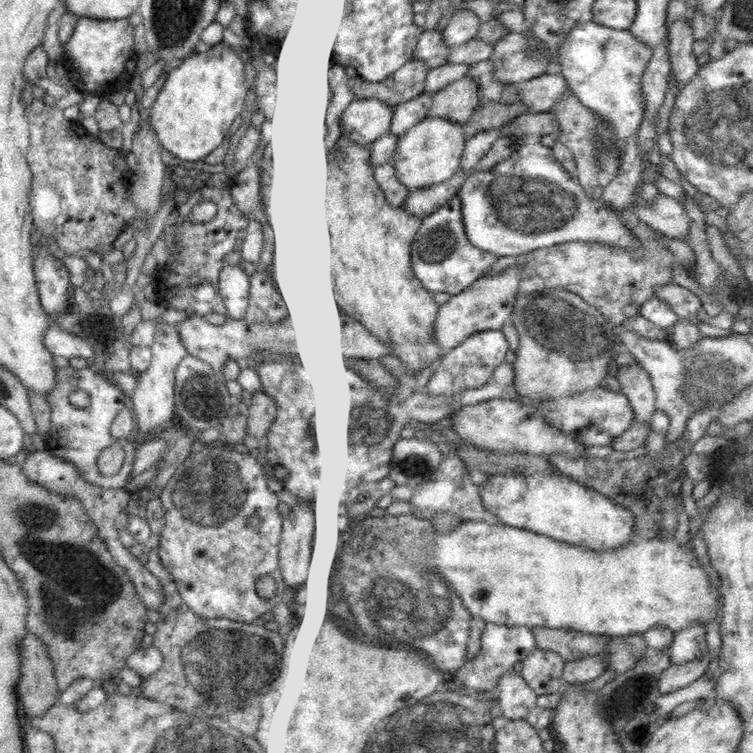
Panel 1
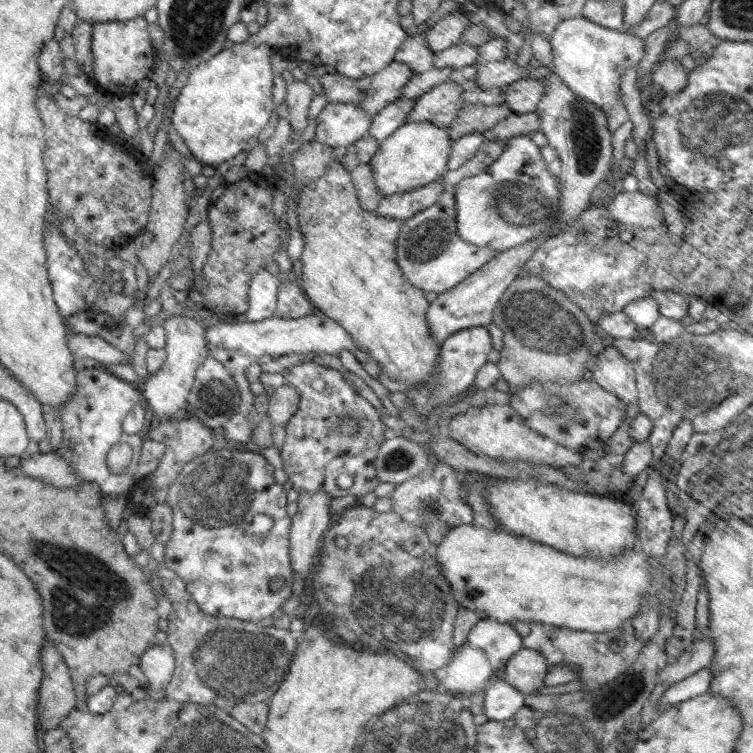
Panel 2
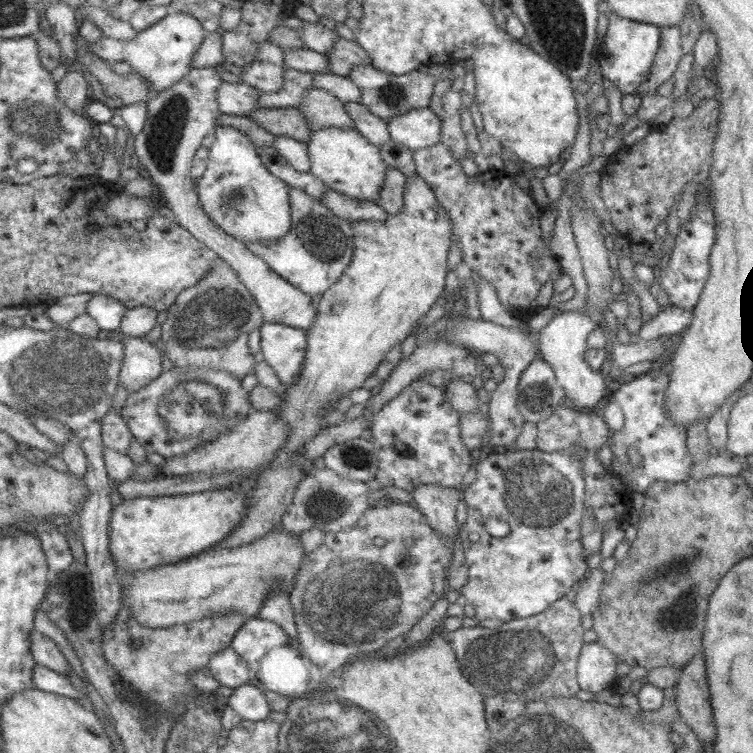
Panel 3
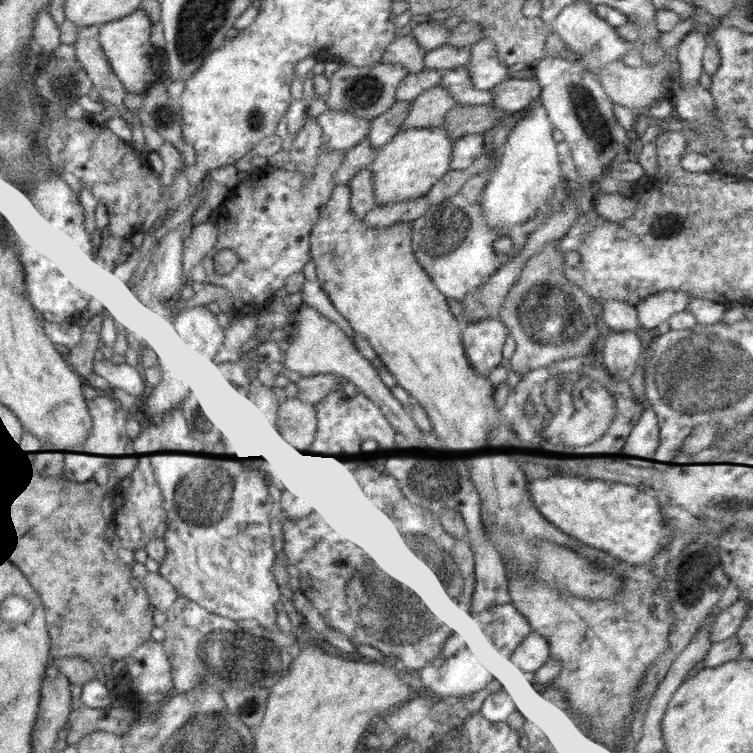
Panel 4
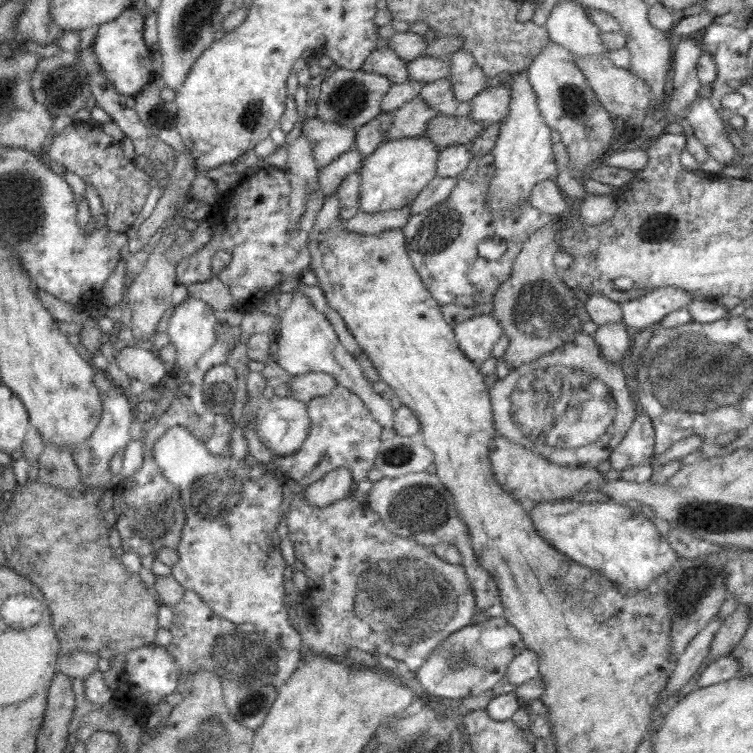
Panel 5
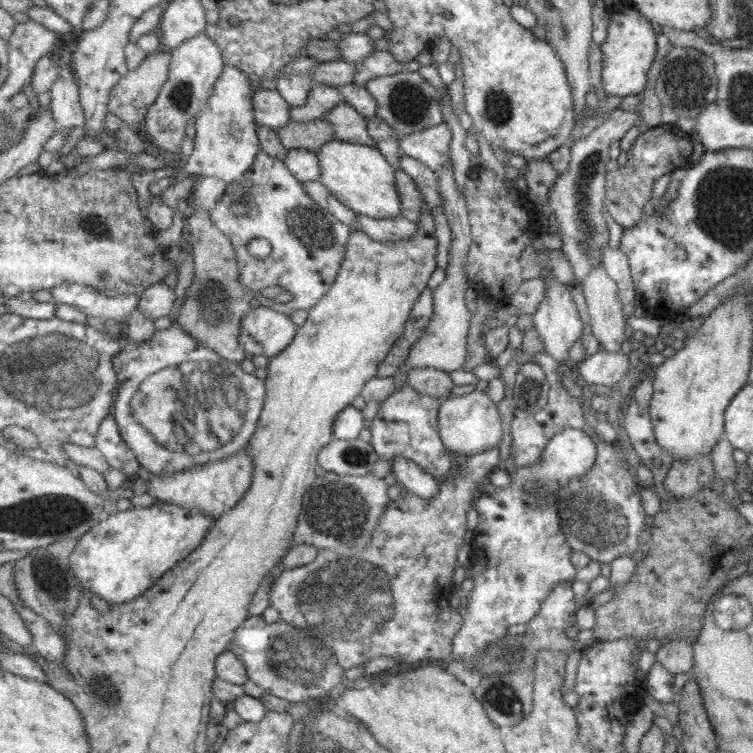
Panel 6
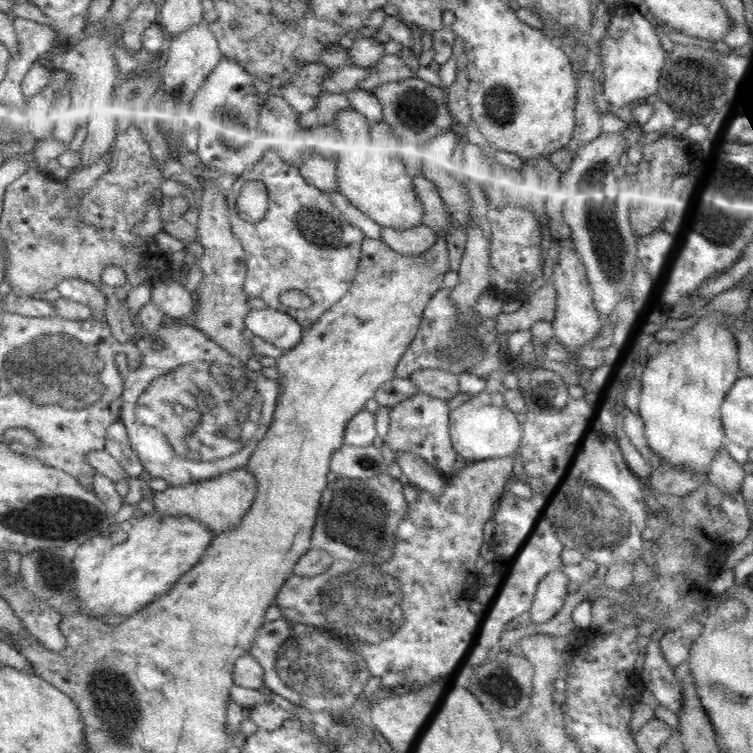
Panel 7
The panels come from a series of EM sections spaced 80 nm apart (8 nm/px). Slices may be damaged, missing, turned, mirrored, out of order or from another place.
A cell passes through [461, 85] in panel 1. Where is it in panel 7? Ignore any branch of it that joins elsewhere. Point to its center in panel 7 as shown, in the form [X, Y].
[356, 128]

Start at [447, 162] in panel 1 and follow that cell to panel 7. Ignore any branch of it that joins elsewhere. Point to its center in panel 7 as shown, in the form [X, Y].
[382, 187]

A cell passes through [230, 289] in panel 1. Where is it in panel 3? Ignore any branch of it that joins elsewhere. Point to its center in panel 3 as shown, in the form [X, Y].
[491, 310]

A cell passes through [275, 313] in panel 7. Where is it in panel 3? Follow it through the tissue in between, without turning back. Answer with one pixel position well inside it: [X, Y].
[284, 347]

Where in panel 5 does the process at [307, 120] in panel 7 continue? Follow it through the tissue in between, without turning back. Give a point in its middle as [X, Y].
[438, 94]

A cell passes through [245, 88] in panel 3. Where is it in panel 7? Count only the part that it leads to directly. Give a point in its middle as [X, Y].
[277, 116]

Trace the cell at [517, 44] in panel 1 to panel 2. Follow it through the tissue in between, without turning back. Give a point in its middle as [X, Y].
[492, 69]

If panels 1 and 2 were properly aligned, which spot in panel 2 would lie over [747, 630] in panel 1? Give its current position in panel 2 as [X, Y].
[735, 629]

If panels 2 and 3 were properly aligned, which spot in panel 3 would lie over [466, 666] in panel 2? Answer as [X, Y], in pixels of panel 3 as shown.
[286, 666]

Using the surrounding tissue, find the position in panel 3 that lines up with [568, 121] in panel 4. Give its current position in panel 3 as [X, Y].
[193, 125]

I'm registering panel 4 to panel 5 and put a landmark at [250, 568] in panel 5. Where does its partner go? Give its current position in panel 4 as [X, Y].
[240, 569]

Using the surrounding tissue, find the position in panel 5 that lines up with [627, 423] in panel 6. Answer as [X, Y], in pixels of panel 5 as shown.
[125, 423]

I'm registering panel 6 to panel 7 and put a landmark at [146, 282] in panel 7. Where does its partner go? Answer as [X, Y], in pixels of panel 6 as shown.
[136, 280]

